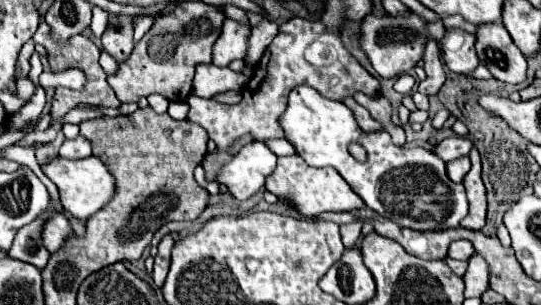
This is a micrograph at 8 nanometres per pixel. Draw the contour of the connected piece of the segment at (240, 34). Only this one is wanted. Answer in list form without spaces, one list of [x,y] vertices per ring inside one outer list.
[[[225,19],[223,31],[213,47],[213,65],[227,67],[233,59],[245,59],[249,33],[251,33],[249,25],[237,23],[233,19]]]

